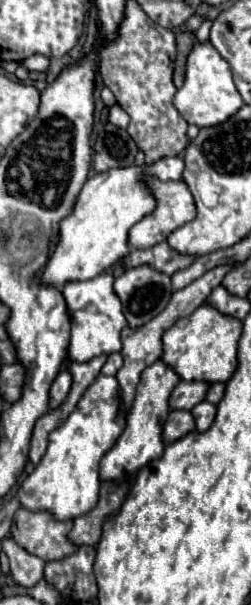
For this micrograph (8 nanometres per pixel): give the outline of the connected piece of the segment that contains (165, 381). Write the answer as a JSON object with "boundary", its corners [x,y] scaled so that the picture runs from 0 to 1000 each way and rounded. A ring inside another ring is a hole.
{"boundary":[[[625,595],[618,602],[602,602],[570,612],[570,621],[546,635],[538,661],[506,684],[506,707],[490,711],[490,717],[474,721],[458,737],[402,760],[402,793],[482,793],[506,783],[538,783],[586,764],[602,764],[649,750],[649,740],[657,740],[649,701],[673,688],[681,648],[713,635],[713,628],[721,628],[713,618],[649,595]]]}

